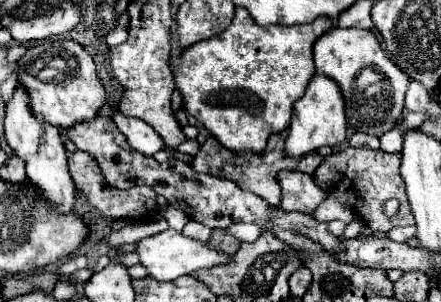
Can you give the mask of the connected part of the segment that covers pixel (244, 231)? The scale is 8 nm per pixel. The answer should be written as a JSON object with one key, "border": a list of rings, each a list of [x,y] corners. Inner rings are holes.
{"border":[[[232,224],[228,226],[228,234],[238,238],[240,242],[252,242],[262,234],[262,228],[256,224]]]}

